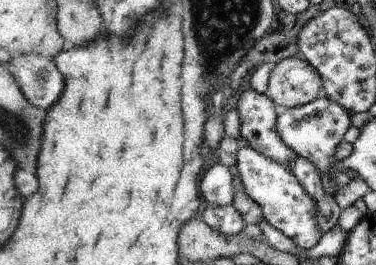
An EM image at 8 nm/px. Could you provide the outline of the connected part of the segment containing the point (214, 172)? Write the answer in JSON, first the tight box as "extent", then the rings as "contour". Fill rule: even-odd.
{"extent":[201,162,236,205],"contour":[[[222,162],[216,163],[204,176],[201,192],[212,205],[234,205],[236,174]]]}

